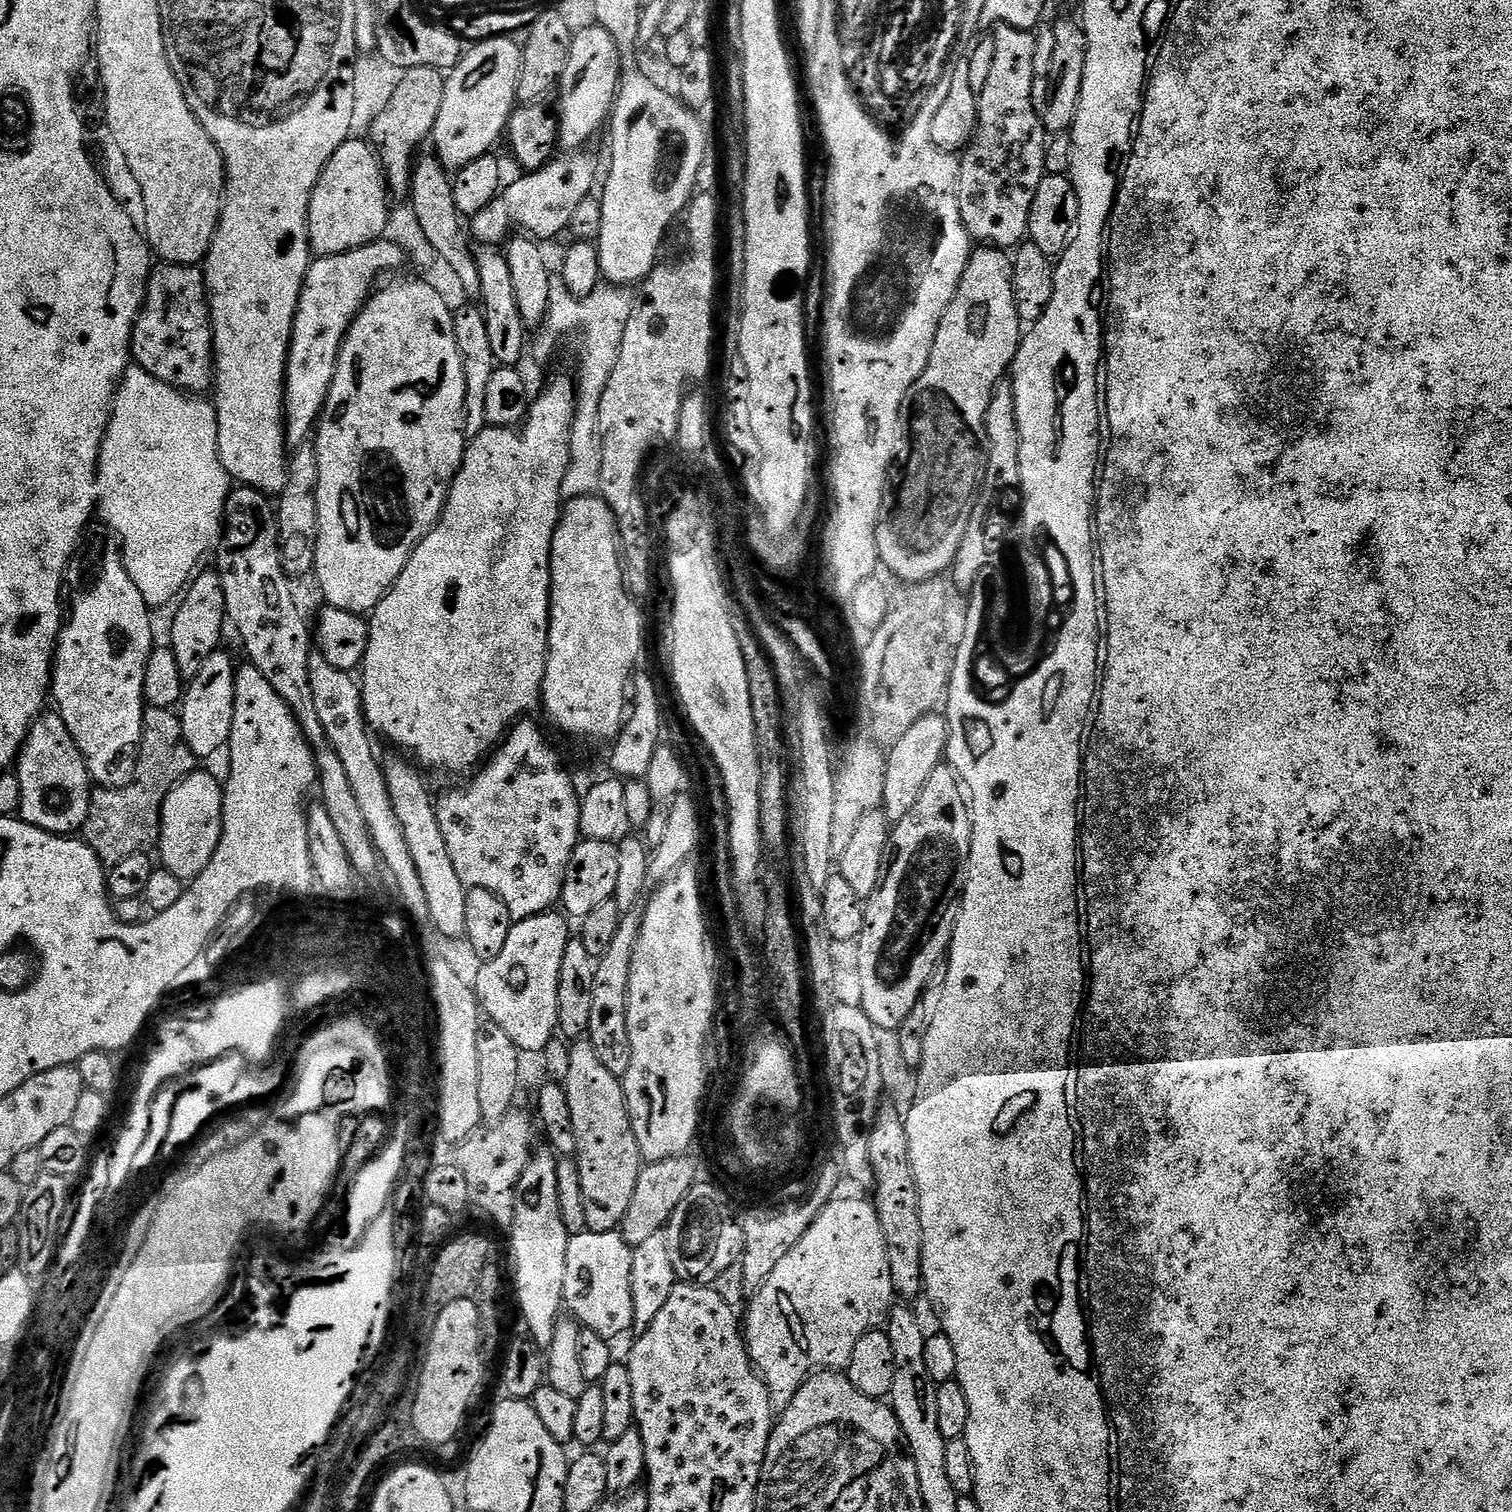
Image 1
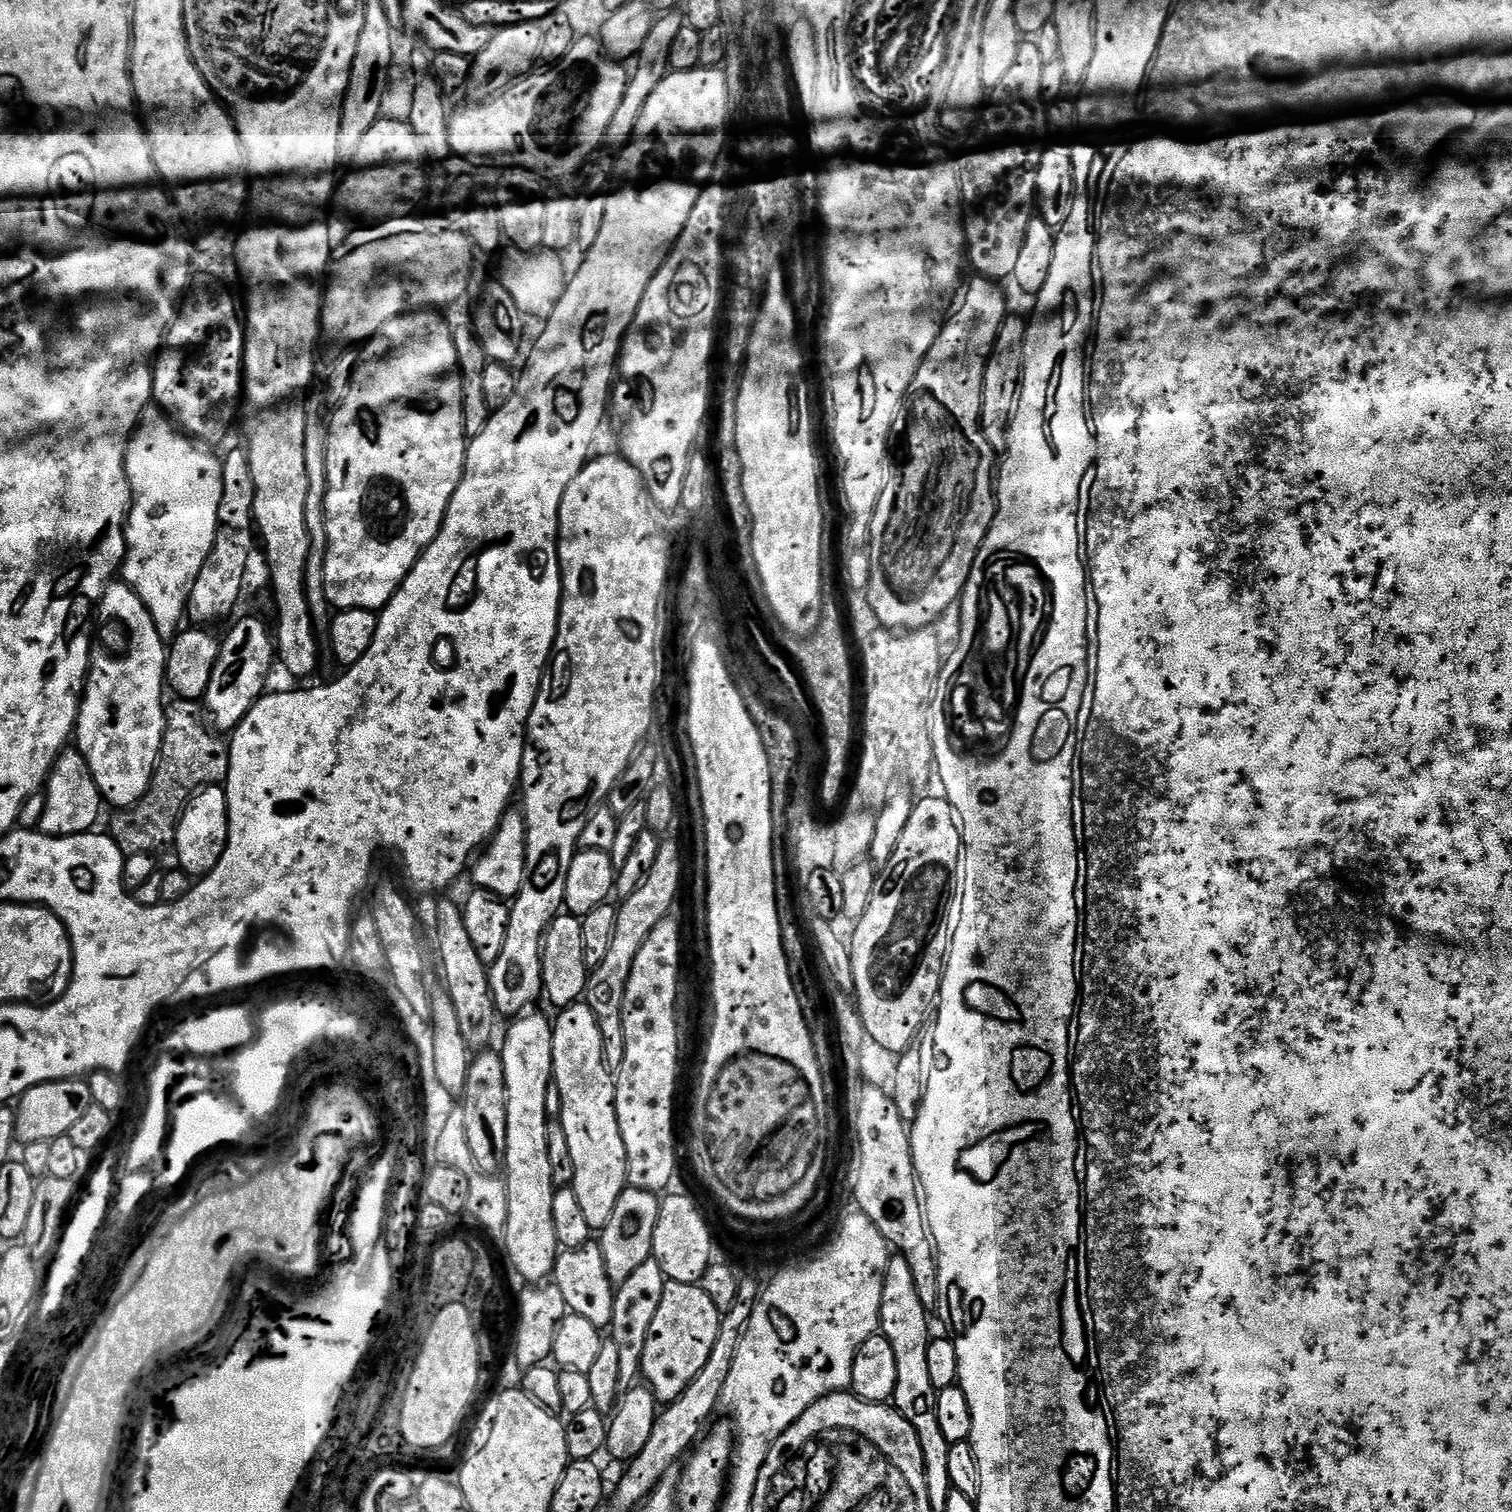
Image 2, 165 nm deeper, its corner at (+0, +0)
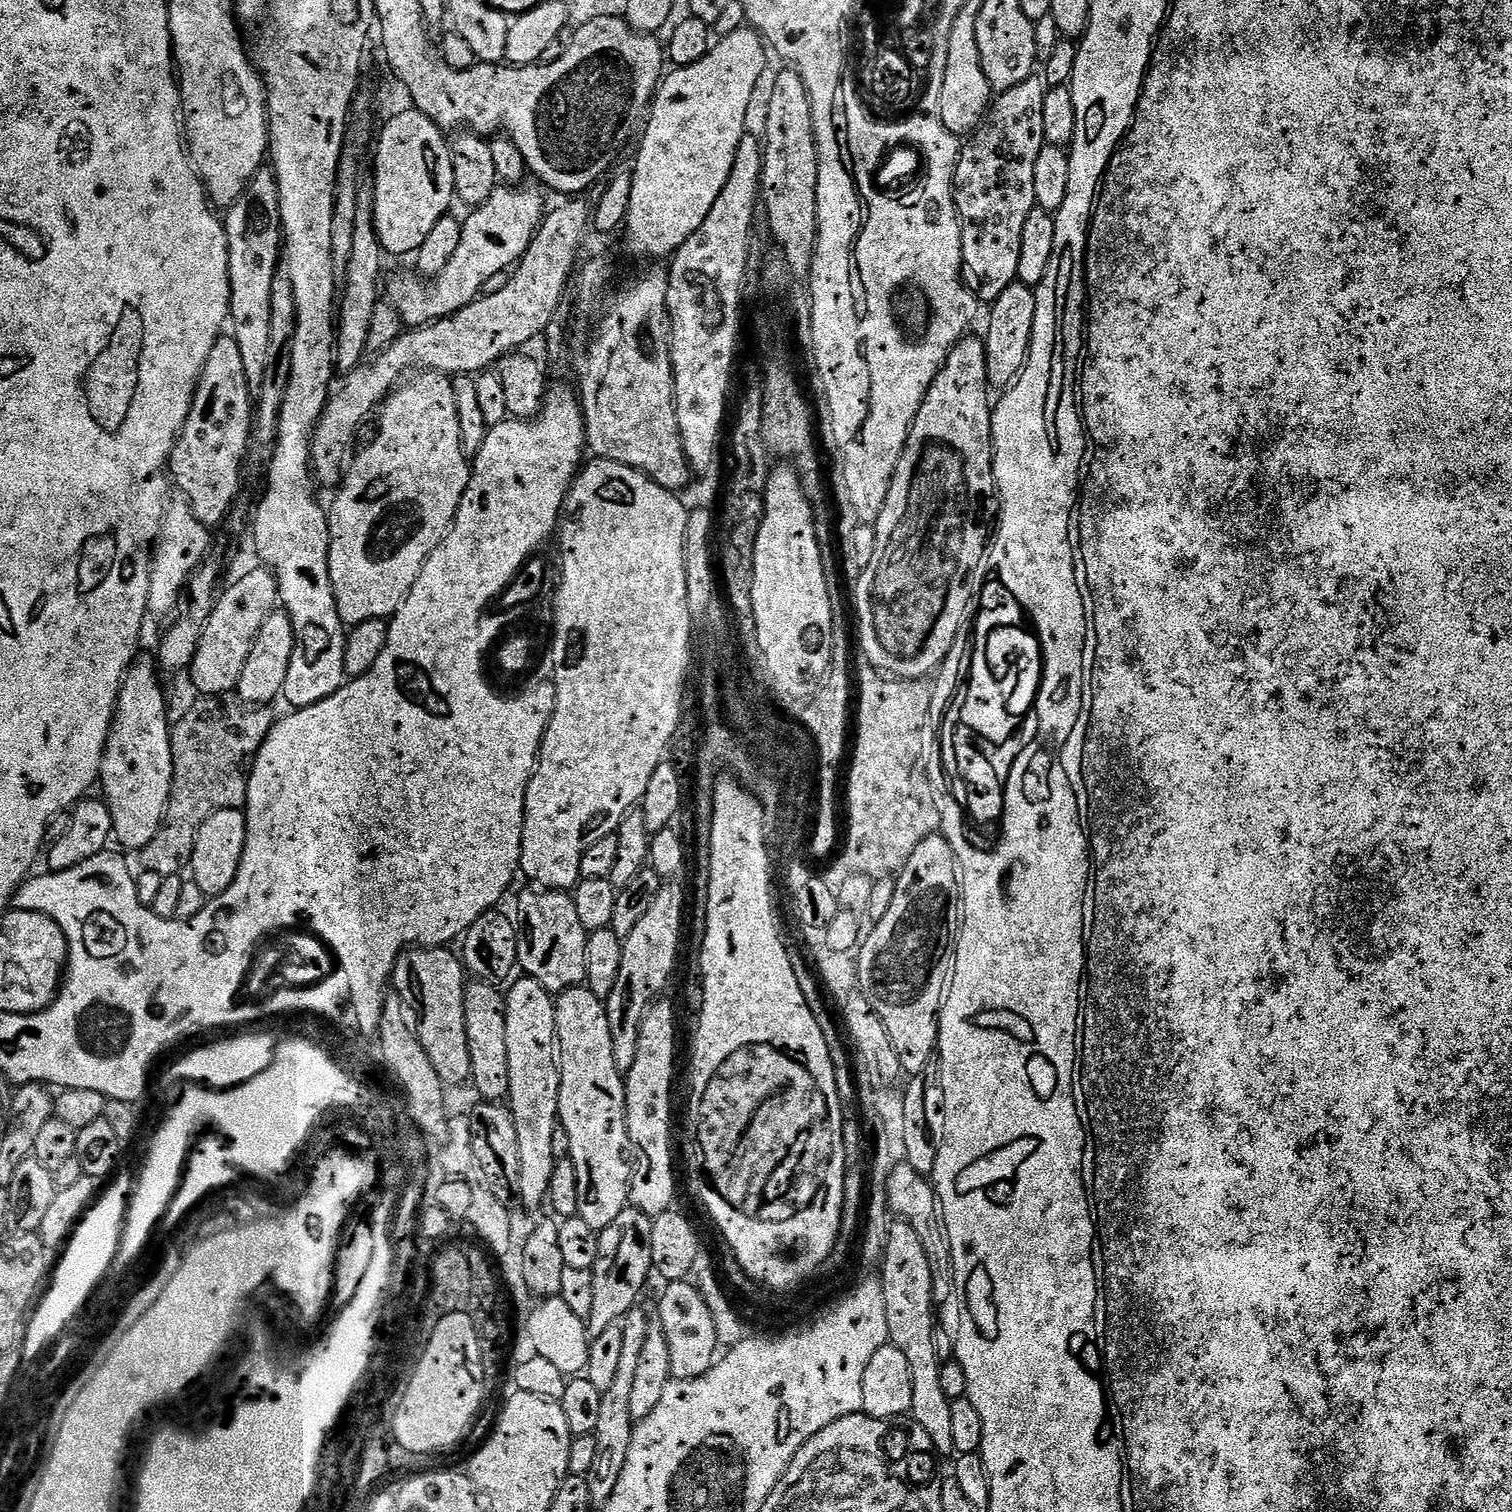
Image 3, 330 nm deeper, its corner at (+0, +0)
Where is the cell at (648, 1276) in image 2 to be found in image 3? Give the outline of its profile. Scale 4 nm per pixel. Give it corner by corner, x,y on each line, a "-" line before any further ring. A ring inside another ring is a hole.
643,1307
631,1308
625,1314
620,1329
622,1330
622,1359
618,1365
618,1375
614,1378
614,1386
602,1395
598,1426
594,1433
598,1454
594,1454
594,1466
590,1466
588,1475
588,1489
593,1505
603,1506
614,1494
614,1486
618,1486
618,1477
622,1474
622,1466
626,1466
626,1454
630,1454
632,1429
634,1421
630,1414
630,1394
634,1383
634,1373
638,1366
638,1357
642,1354
642,1346
646,1343
646,1330
650,1317
643,1312

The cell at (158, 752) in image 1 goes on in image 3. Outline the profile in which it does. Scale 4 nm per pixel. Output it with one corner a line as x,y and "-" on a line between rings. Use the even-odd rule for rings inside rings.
236,694
205,696
197,701
177,724
175,721
171,729
172,789
168,808
164,811
164,822
158,834
154,834
152,841
138,852
141,864
139,867
143,871
162,874
164,877
183,873
191,865
196,835
202,822
206,822
206,818
210,818
212,812
218,808
243,809
244,800
248,797
246,765
255,757
274,723
271,707
245,704

